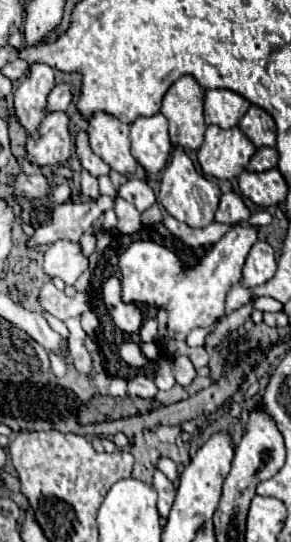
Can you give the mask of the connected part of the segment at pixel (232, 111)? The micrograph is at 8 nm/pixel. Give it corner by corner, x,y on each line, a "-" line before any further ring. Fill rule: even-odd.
206,90
206,100
204,100
204,116
206,124
216,124
220,128
234,128
238,126
240,118
246,114
250,108
250,102
232,92
232,90

